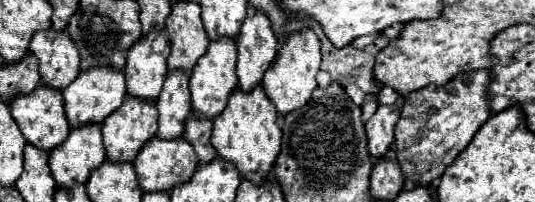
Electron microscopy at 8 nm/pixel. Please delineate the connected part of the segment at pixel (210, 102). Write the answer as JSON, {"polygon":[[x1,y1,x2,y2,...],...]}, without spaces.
{"polygon":[[221,38,217,42,209,44,209,50,203,58,199,58,197,66,191,72,189,90,191,90,191,110,197,118,217,118,231,96,231,90,237,88,237,74,235,74,235,62,237,62,237,46,231,38]]}

